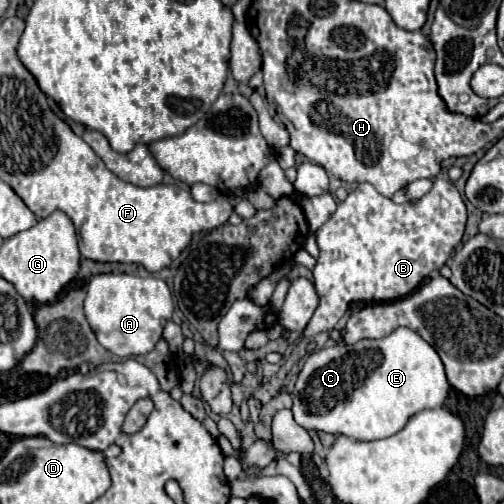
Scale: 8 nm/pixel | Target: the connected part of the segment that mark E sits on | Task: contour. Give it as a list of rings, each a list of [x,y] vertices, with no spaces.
[[[396,328],[392,334],[384,338],[364,338],[360,348],[372,348],[372,352],[380,352],[380,364],[376,364],[376,372],[368,372],[332,412],[324,412],[324,416],[312,416],[312,412],[304,412],[304,404],[296,400],[292,404],[294,420],[314,432],[328,434],[344,434],[354,440],[380,440],[394,436],[404,428],[410,416],[426,408],[440,408],[448,396],[450,384],[444,374],[444,366],[436,350],[424,342],[410,328]]]

